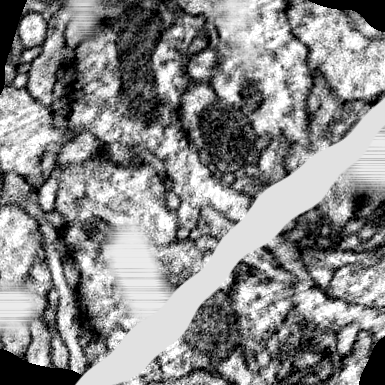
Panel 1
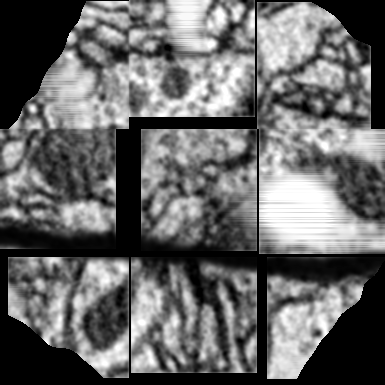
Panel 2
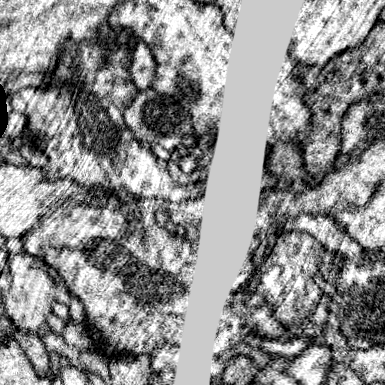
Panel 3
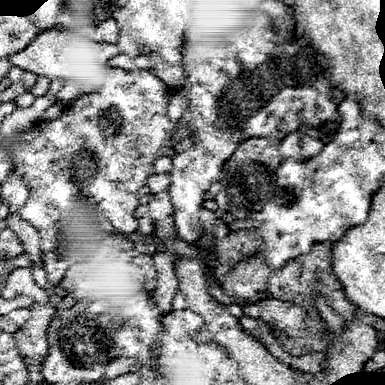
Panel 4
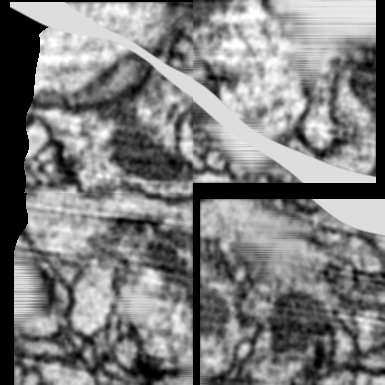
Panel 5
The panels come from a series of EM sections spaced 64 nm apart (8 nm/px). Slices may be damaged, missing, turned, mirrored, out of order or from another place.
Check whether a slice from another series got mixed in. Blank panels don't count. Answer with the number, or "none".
none

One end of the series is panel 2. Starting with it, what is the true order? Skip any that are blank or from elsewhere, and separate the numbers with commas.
2, 1, 4, 3, 5

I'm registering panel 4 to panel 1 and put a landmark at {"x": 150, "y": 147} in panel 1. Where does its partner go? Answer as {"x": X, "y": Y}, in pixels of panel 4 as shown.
{"x": 201, "y": 127}

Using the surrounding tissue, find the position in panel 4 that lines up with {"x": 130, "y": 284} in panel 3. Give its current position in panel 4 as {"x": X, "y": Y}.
{"x": 84, "y": 157}

